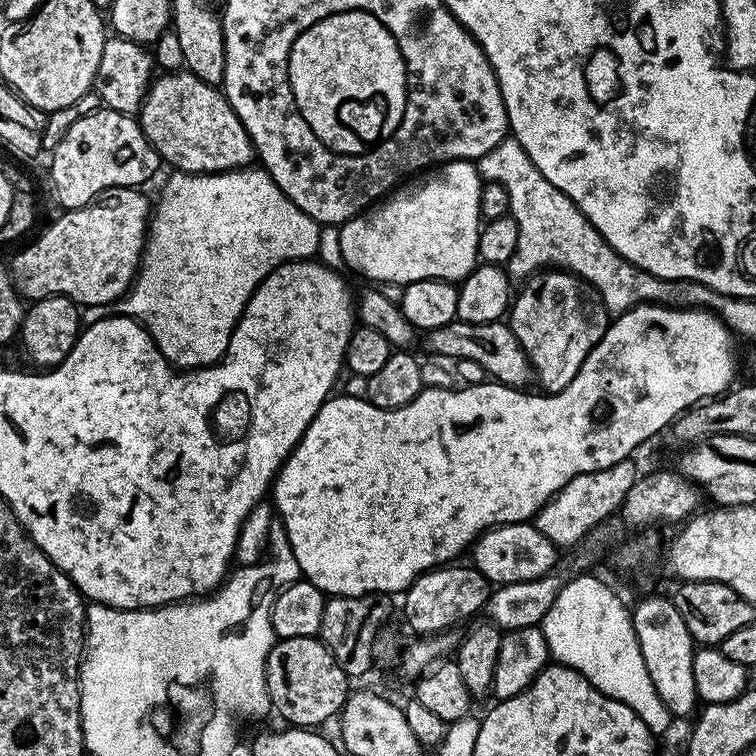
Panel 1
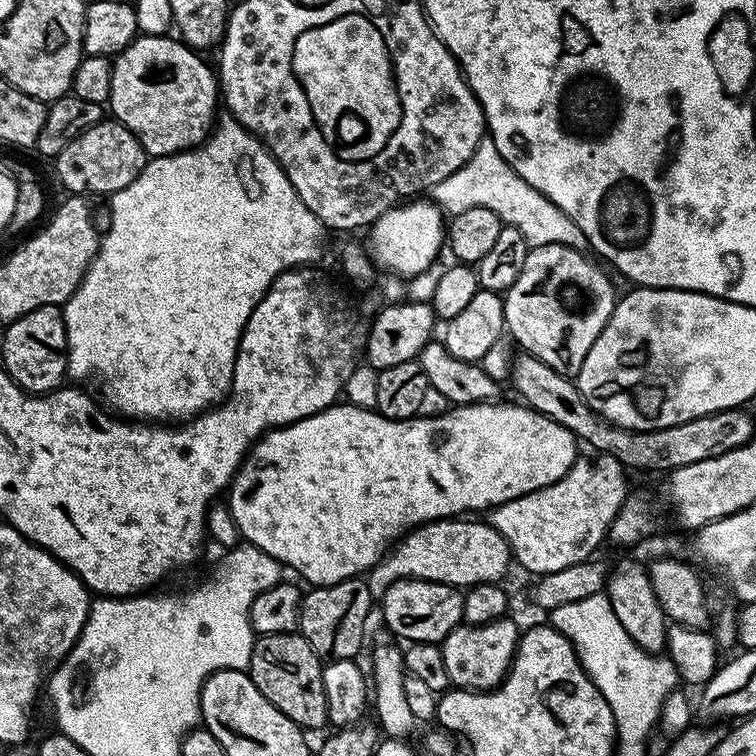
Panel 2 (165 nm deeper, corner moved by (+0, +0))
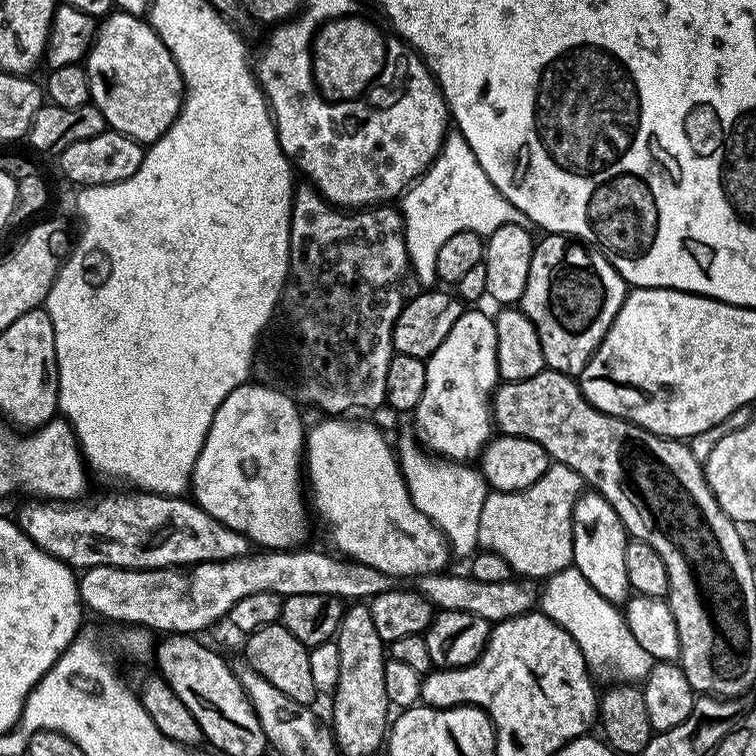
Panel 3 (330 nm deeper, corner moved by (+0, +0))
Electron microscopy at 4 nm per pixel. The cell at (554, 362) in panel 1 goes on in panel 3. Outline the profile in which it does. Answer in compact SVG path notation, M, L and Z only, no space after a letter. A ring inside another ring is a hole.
M544 234L535 241L530 258L530 278L526 278L526 290L519 302L520 311L527 314L538 330L538 342L542 342L545 365L553 372L561 372L576 378L583 373L588 360L602 342L606 330L614 322L626 295L624 280L614 266L599 250L575 239L559 234Z

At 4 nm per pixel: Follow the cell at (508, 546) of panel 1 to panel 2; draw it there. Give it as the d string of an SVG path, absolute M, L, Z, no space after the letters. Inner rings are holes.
M483 519L435 520L405 532L395 541L391 551L381 556L379 562L370 569L370 587L376 598L383 597L386 589L396 580L429 580L467 590L475 584L500 584L508 567L513 567L513 564L511 546L506 538Z

